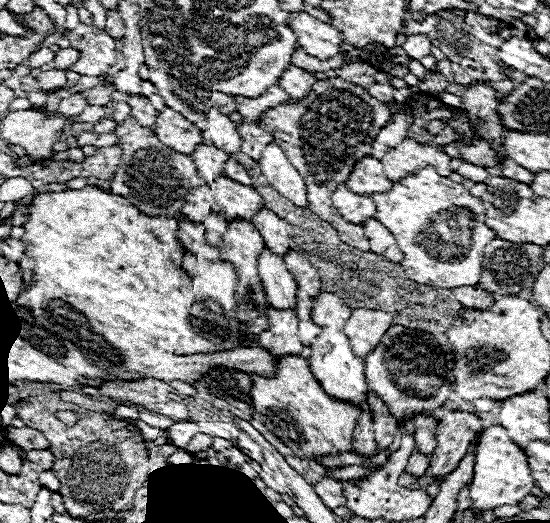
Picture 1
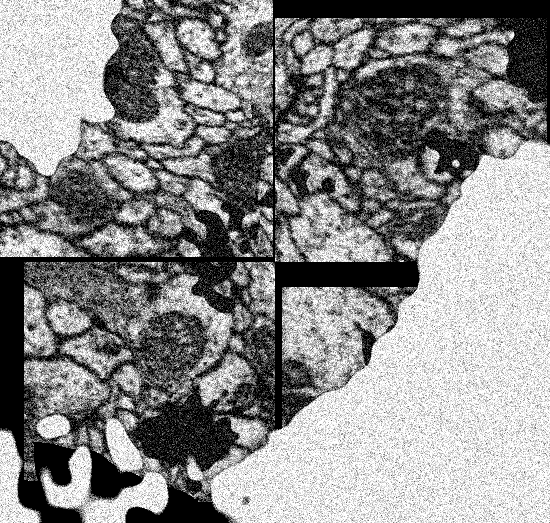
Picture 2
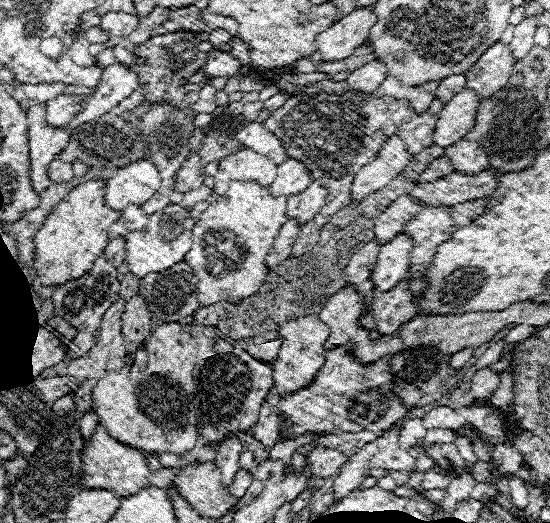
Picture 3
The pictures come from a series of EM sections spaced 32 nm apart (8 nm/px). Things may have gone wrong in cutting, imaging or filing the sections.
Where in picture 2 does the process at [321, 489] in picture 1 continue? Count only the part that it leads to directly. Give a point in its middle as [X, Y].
[66, 442]

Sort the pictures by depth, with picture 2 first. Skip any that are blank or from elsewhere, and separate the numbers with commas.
2, 3, 1

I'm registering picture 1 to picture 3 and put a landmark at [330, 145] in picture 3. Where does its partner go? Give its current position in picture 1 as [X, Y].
[327, 145]

